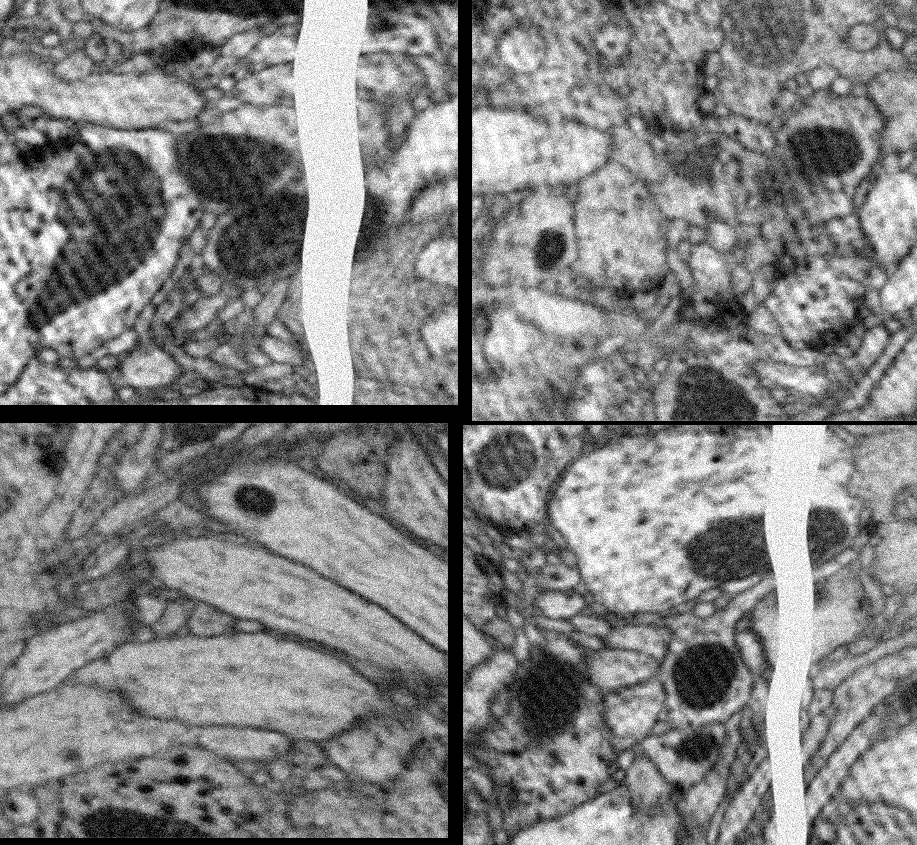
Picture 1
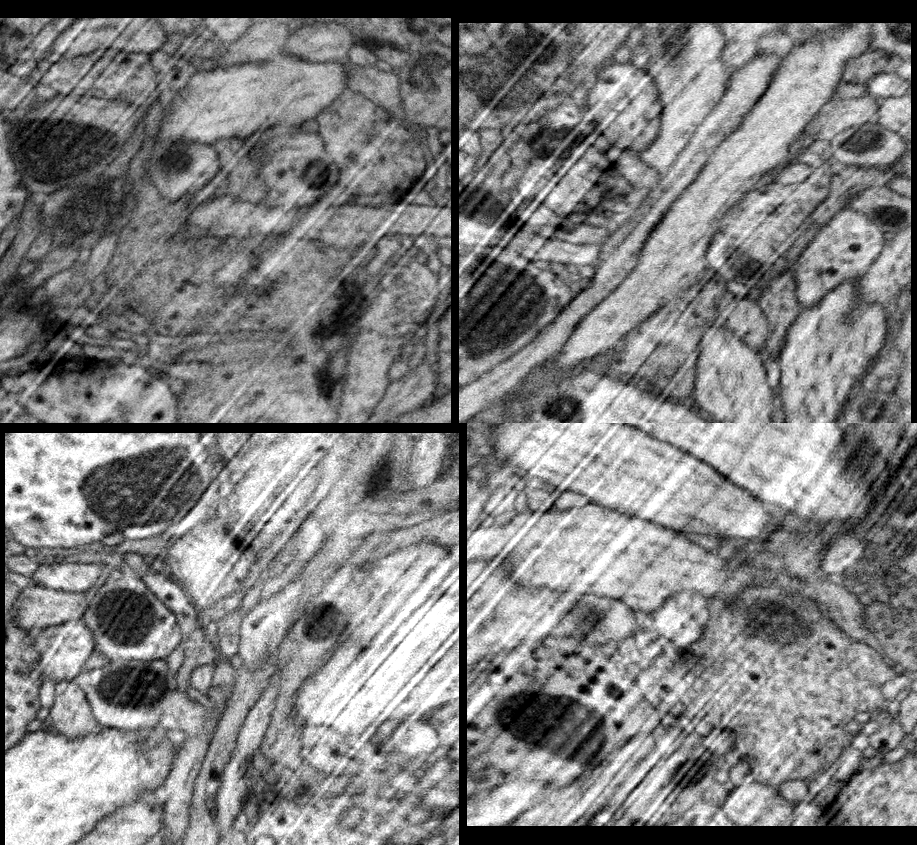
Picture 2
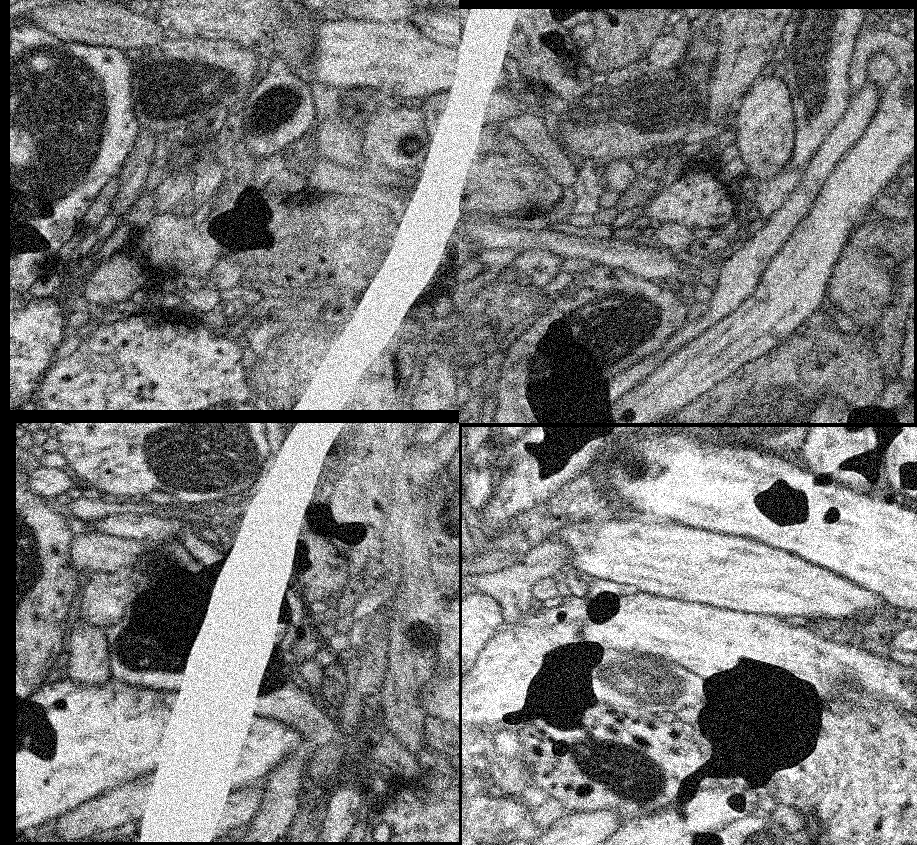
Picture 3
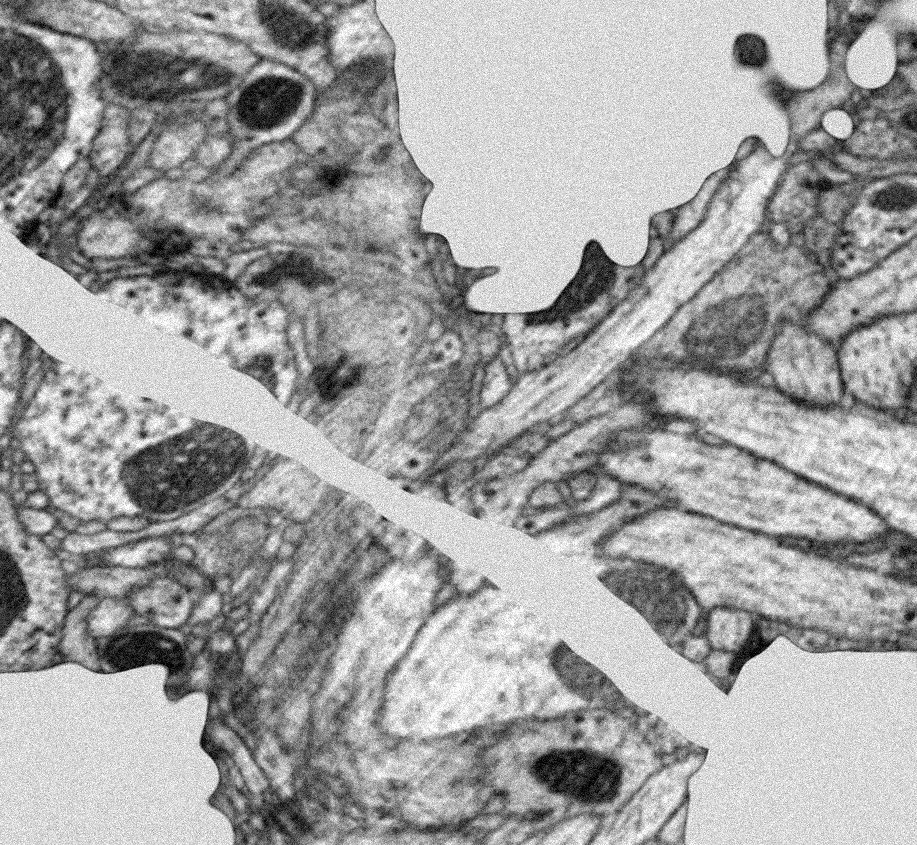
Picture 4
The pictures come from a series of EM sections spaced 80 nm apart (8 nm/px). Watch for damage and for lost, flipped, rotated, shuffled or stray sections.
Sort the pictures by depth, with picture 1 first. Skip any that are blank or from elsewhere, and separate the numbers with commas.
1, 2, 3, 4

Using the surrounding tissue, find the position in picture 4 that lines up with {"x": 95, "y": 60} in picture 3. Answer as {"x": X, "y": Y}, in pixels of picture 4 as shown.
{"x": 51, "y": 45}

